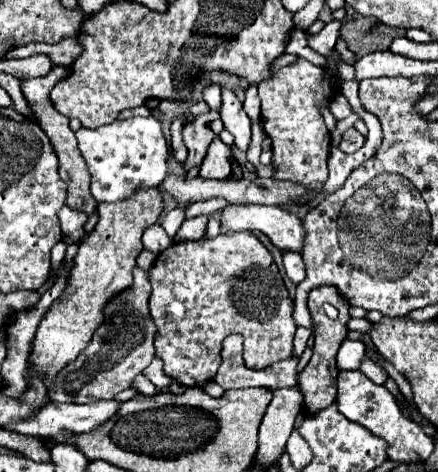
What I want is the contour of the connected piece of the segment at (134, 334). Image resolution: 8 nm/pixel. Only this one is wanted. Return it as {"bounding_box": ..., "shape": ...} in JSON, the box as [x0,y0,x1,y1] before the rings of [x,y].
{"bounding_box":[45,268,157,404],"shape":[[[135,268],[135,280],[129,288],[113,296],[103,308],[103,322],[95,330],[89,346],[81,350],[75,362],[67,364],[55,378],[55,382],[45,380],[47,394],[51,402],[69,402],[69,404],[91,404],[97,400],[111,400],[115,394],[127,390],[131,380],[147,368],[155,356],[153,340],[157,328],[149,314],[149,294],[151,284],[145,270]]]}

